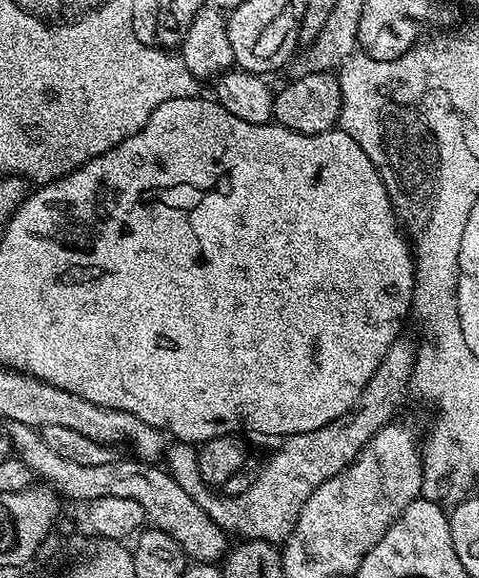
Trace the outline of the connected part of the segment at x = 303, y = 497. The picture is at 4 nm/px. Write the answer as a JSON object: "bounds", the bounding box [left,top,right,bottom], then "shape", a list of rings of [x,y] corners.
{"bounds":[164,338,415,545],"shape":[[[399,338],[390,347],[388,354],[384,354],[380,366],[376,366],[376,374],[372,374],[372,378],[368,378],[360,398],[356,398],[352,407],[340,418],[328,422],[328,426],[320,426],[320,430],[308,430],[304,434],[285,437],[281,441],[282,449],[267,462],[258,476],[256,474],[251,479],[244,490],[244,494],[236,494],[235,496],[219,494],[217,496],[214,493],[217,491],[211,485],[205,484],[200,478],[198,473],[198,448],[193,444],[171,443],[164,453],[164,467],[170,473],[170,477],[183,488],[184,494],[188,494],[188,498],[192,498],[192,502],[196,502],[196,506],[200,506],[200,510],[204,510],[204,514],[208,514],[208,518],[212,518],[212,522],[216,522],[216,526],[220,526],[231,537],[238,536],[234,538],[263,540],[269,544],[281,545],[292,534],[292,530],[300,518],[300,510],[304,510],[304,502],[308,502],[308,498],[312,498],[315,490],[324,482],[328,482],[328,478],[340,474],[349,464],[353,464],[358,455],[362,453],[362,448],[367,442],[384,425],[391,423],[397,417],[394,415],[397,414],[398,407],[401,406],[406,392],[408,396],[410,375],[414,369],[415,351],[415,345],[411,341],[409,344],[406,338]]]}

